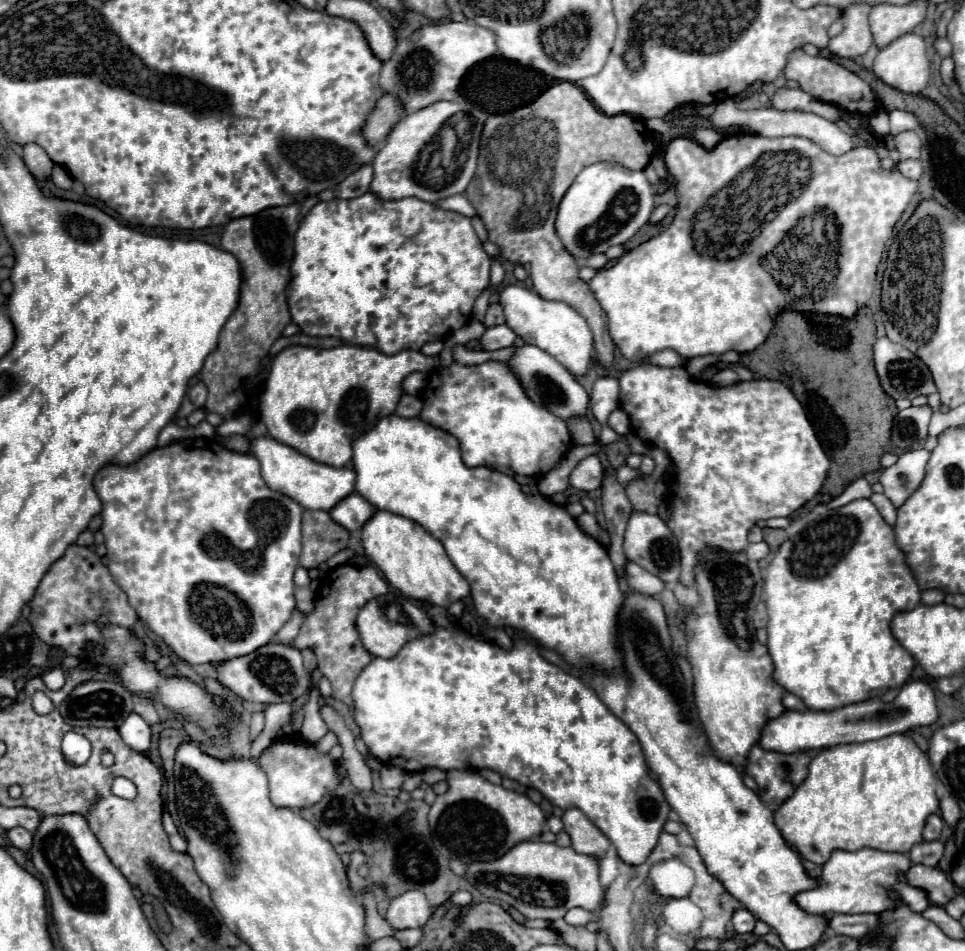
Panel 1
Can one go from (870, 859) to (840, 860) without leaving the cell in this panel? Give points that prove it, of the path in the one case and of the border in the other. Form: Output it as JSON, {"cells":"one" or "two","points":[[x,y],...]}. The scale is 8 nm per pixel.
{"cells":"one","points":[[868,867],[857,865]]}

